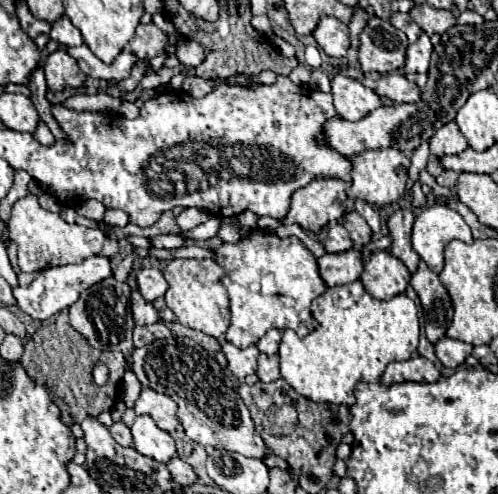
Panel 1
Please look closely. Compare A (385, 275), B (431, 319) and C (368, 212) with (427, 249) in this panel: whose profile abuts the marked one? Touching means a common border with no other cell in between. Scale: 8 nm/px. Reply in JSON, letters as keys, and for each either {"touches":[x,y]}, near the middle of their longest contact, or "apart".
{"A":"apart","B":{"touches":[428,267]},"C":"apart"}

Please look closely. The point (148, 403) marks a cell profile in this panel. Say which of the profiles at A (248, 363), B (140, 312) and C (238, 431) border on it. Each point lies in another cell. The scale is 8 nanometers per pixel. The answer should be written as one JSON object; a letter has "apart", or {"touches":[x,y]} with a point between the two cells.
{"A":"apart","B":"apart","C":{"touches":[169,397]}}

